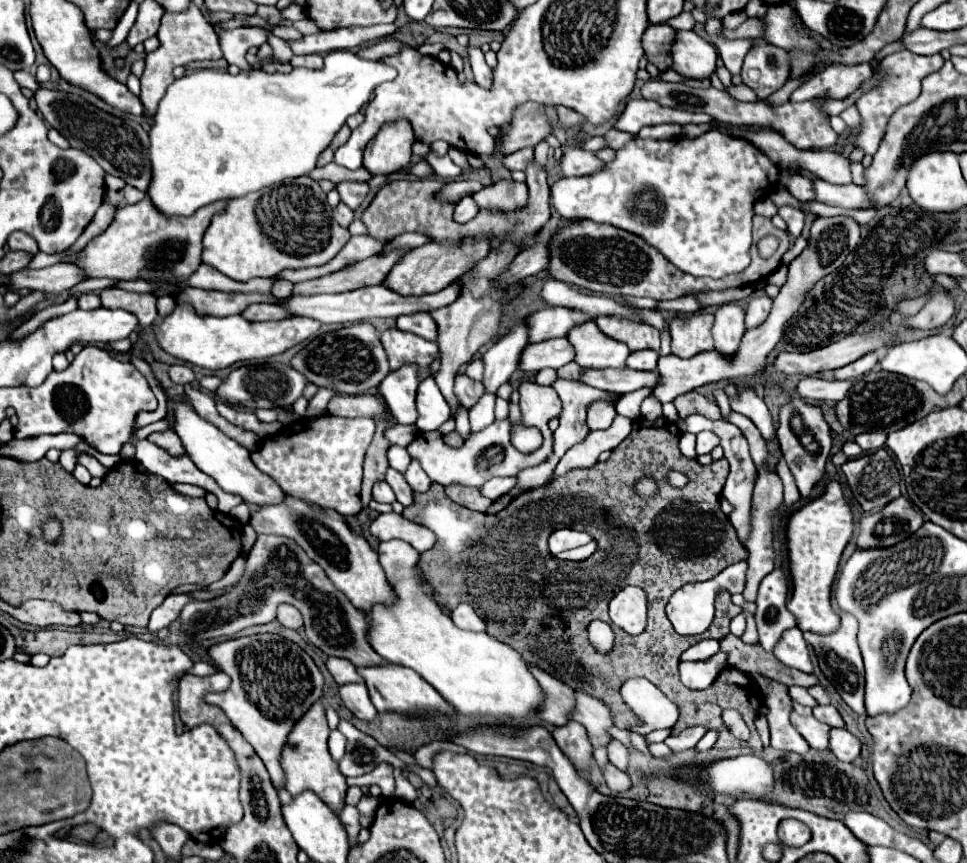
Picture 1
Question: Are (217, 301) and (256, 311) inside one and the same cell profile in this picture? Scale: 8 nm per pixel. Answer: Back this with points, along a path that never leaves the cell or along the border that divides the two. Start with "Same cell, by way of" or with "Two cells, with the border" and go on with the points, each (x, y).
Two cells, with the border (241, 315), (241, 313), (244, 312), (244, 310), (246, 310), (246, 308), (248, 308), (248, 306), (251, 306), (252, 304), (266, 303), (281, 305)

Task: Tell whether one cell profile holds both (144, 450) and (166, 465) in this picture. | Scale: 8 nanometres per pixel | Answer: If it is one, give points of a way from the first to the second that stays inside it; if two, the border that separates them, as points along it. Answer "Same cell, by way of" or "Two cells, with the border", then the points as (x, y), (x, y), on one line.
Same cell, by way of (153, 463)

